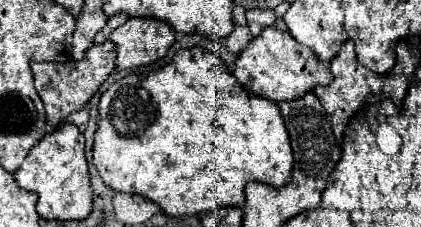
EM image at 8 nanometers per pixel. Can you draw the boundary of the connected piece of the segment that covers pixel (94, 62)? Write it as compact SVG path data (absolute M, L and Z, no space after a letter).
M103 42L95 44L89 48L85 54L85 60L69 60L63 64L57 62L31 62L31 72L35 78L35 88L37 94L45 106L47 112L47 122L51 126L57 126L61 120L65 120L69 114L81 110L87 106L87 102L93 98L93 94L99 90L99 86L107 80L107 76L115 70L115 60L113 60L113 42Z

